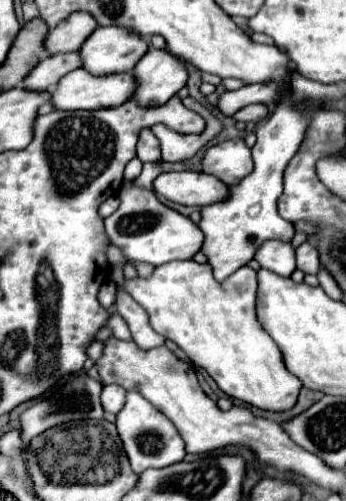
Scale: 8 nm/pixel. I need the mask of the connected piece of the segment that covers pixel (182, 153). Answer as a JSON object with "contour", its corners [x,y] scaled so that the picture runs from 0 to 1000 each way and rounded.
{"contour":[[[538,194],[526,202],[543,218],[566,222],[572,230],[584,230],[584,238],[595,242],[595,253],[584,265],[572,269],[532,269],[532,265],[503,265],[497,257],[486,257],[480,250],[445,250],[439,265],[457,273],[462,293],[468,293],[468,321],[532,321],[549,317],[561,305],[572,305],[618,269],[636,265],[642,246],[607,226],[595,222],[566,198]]]}

